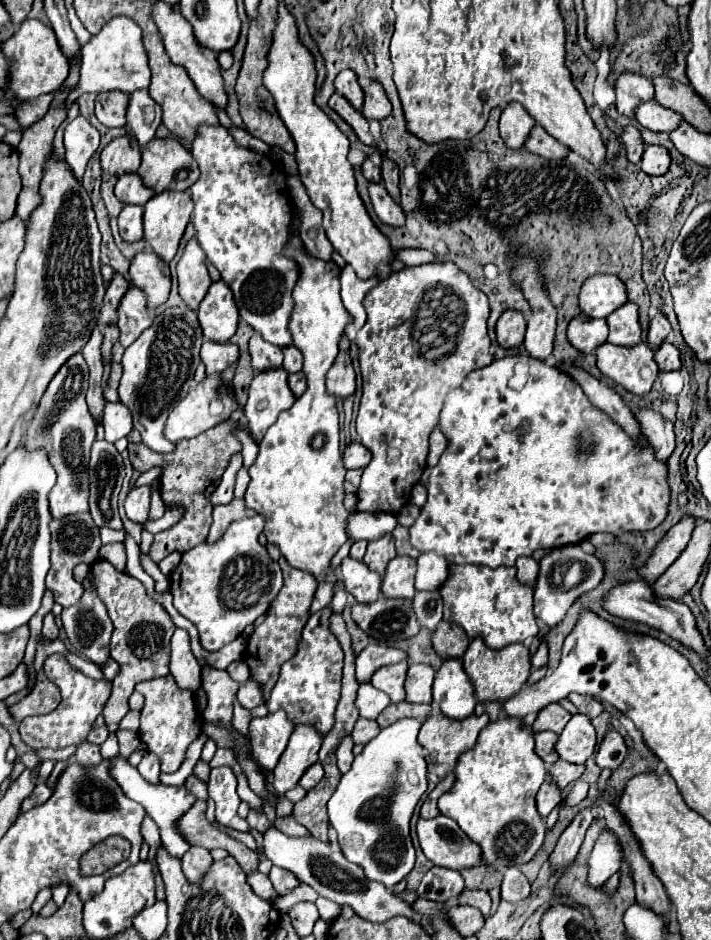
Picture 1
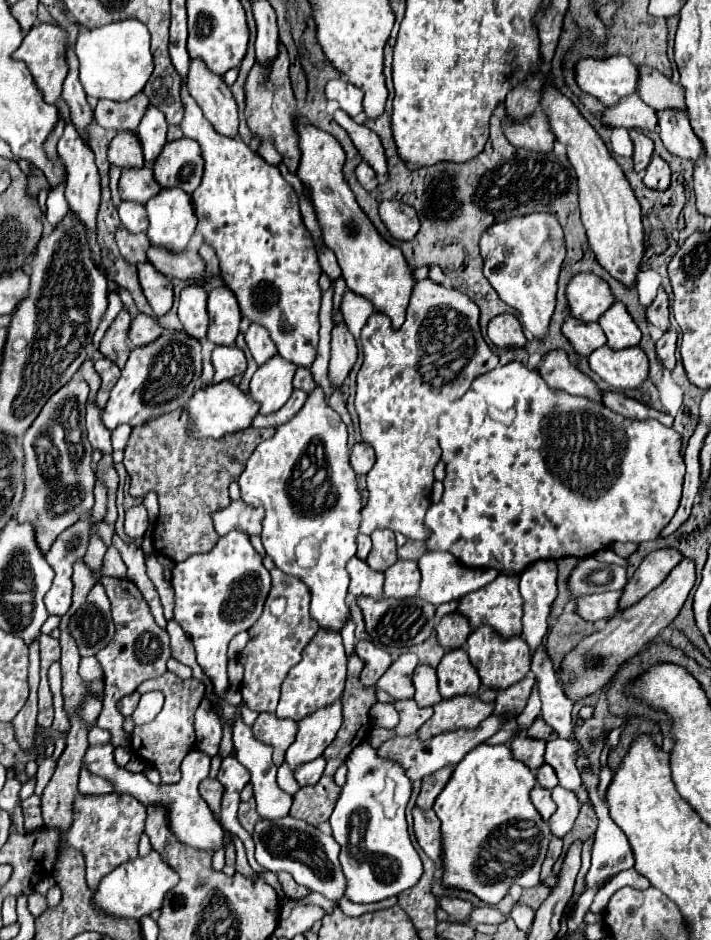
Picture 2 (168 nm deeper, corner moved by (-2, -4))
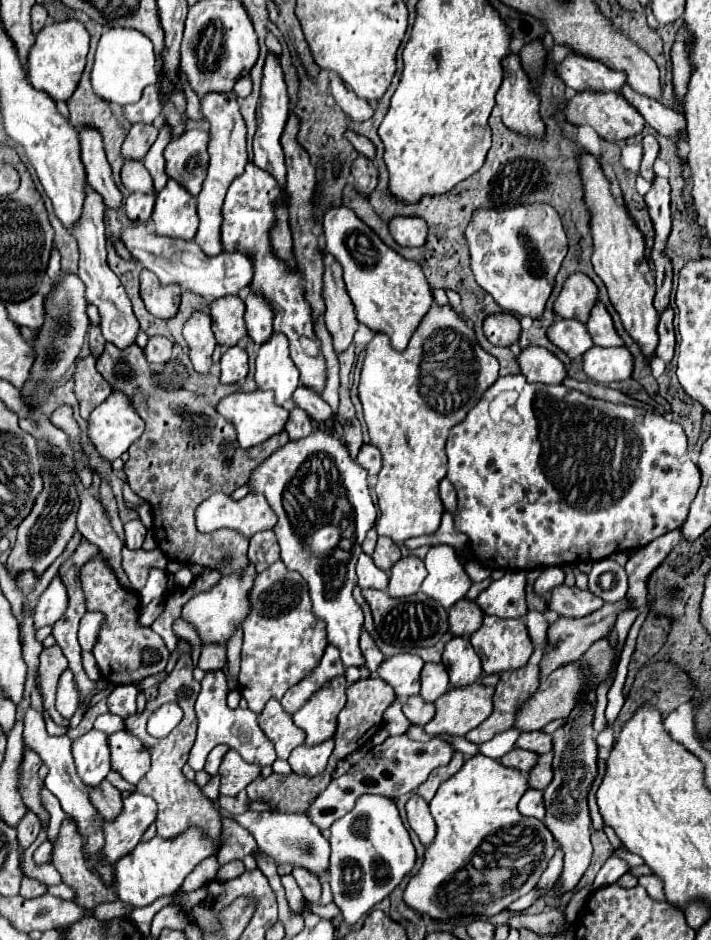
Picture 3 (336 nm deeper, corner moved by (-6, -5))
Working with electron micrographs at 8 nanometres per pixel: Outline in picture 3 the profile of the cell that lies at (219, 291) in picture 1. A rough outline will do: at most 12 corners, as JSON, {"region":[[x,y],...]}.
{"region":[[241,297],[211,301],[213,333],[233,347],[247,335]]}

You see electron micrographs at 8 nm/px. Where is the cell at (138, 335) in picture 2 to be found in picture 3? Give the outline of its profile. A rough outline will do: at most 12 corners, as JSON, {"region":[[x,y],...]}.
{"region":[[149,337],[145,357],[163,365],[173,357],[167,337]]}

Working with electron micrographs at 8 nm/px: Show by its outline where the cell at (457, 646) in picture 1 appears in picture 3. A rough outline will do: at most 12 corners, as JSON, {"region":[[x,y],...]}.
{"region":[[467,599],[449,609],[449,633],[473,635],[483,611]]}

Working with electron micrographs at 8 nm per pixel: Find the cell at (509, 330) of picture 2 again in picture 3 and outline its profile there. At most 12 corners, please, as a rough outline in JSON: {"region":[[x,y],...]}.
{"region":[[511,313],[489,315],[485,337],[499,347],[519,341],[521,325]]}

